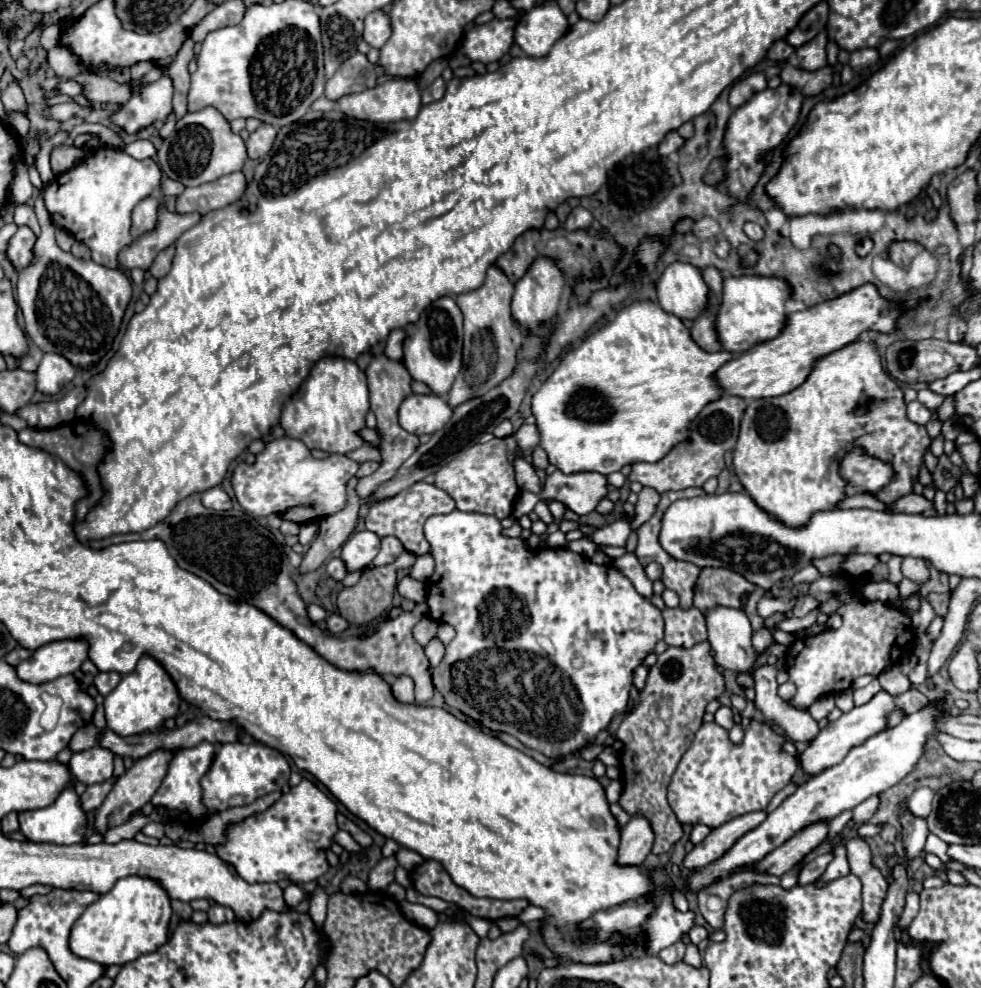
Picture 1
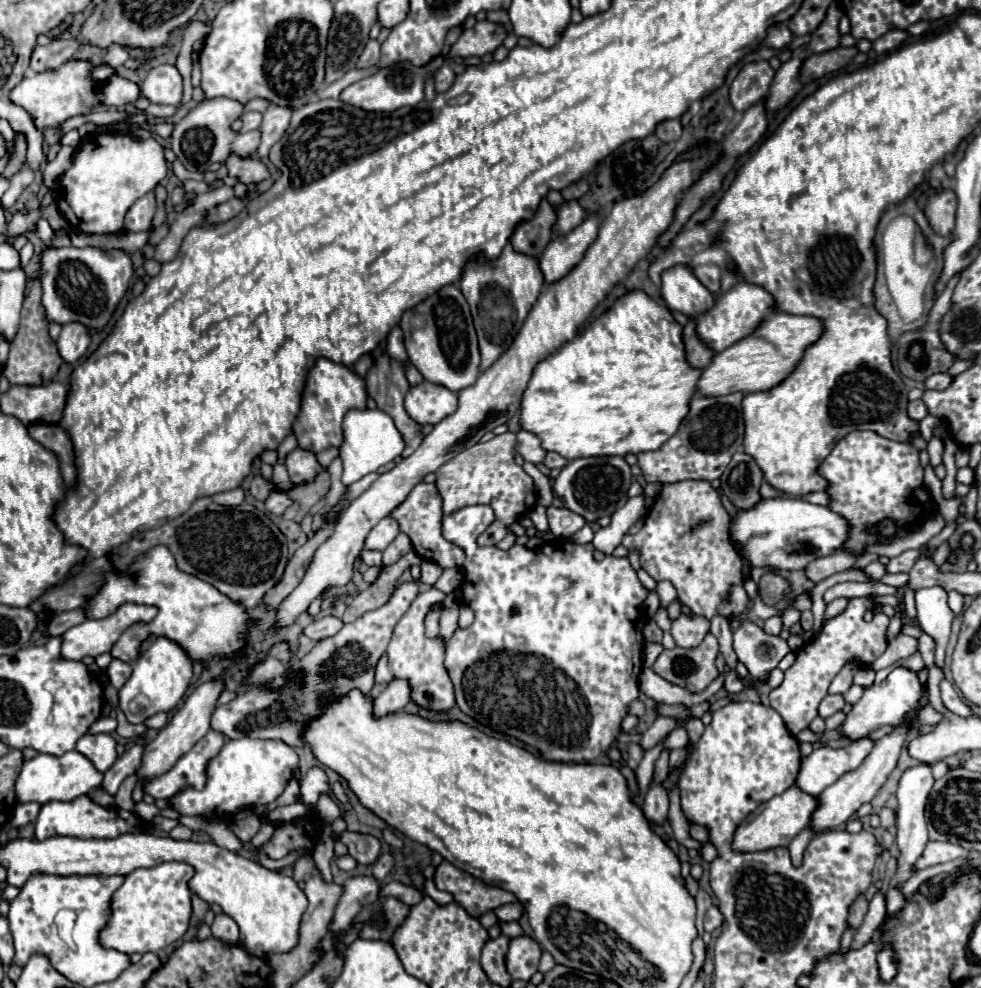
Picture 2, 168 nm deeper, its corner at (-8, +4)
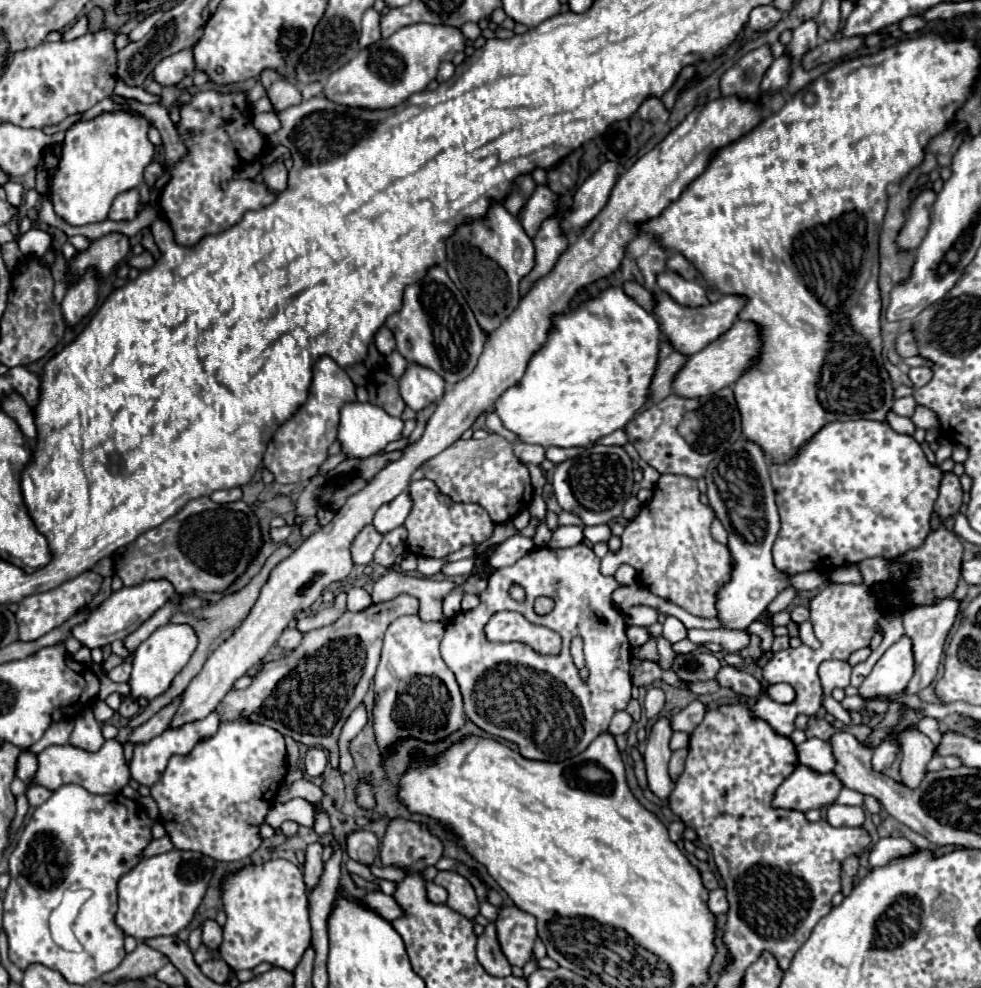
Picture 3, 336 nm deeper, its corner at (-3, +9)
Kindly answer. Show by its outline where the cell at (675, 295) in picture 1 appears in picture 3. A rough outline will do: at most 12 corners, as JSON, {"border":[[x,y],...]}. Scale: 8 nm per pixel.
{"border":[[657,274],[657,286],[683,306],[709,304],[697,280]]}

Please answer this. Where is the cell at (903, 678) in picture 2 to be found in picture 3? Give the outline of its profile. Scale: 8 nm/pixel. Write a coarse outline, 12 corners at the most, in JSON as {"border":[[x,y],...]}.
{"border":[[903,636],[859,686],[863,700],[905,690],[913,676],[911,640]]}

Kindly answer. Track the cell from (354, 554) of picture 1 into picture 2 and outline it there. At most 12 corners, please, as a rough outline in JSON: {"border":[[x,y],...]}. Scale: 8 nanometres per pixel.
{"border":[[384,517],[368,535],[366,549],[384,551],[400,533],[396,519]]}

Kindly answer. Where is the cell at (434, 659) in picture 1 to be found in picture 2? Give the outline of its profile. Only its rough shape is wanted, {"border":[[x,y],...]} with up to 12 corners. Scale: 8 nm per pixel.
{"border":[[444,609],[440,637],[448,641],[458,627],[458,609]]}

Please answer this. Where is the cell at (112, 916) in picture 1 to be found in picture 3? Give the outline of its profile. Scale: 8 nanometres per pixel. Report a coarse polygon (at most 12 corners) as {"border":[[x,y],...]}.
{"border":[[171,850],[119,880],[117,926],[135,940],[193,920],[215,862]]}

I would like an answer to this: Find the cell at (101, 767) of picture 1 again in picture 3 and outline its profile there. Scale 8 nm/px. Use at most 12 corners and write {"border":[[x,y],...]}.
{"border":[[91,708],[77,716],[69,744],[97,752],[105,744]]}

